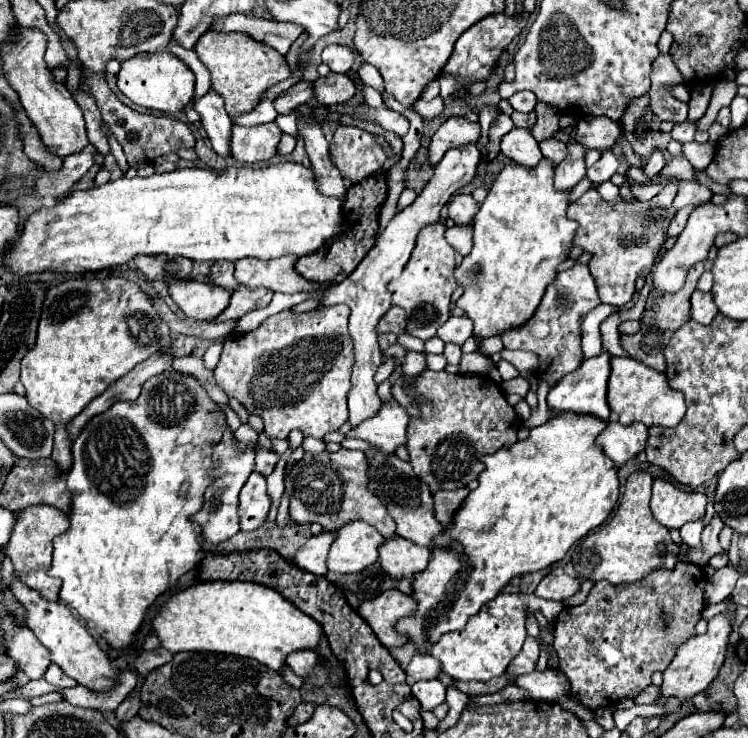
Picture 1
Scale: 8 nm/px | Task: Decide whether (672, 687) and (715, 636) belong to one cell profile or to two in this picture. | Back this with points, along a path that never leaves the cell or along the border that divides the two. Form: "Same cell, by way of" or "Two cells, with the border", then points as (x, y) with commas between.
Same cell, by way of (696, 664)

